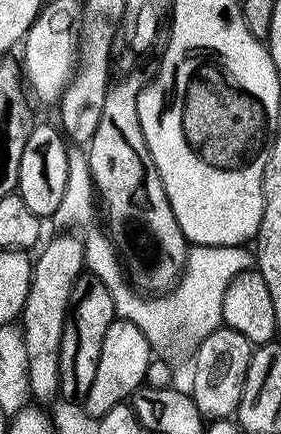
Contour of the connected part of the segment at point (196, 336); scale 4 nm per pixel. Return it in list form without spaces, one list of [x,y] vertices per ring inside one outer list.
[[[92,219],[83,228],[83,244],[88,272],[94,273],[107,287],[107,291],[111,291],[114,314],[120,320],[135,323],[135,327],[139,327],[139,331],[143,331],[143,335],[149,341],[150,349],[157,355],[185,352],[188,354],[190,351],[196,350],[197,344],[203,339],[207,339],[207,335],[211,335],[211,331],[222,328],[223,295],[227,295],[227,287],[231,283],[231,279],[235,279],[235,275],[250,268],[255,261],[254,254],[250,250],[248,253],[245,245],[193,245],[185,260],[185,270],[182,271],[181,278],[178,279],[176,285],[160,295],[146,295],[134,288],[127,280],[127,274],[112,240],[96,220]]]

